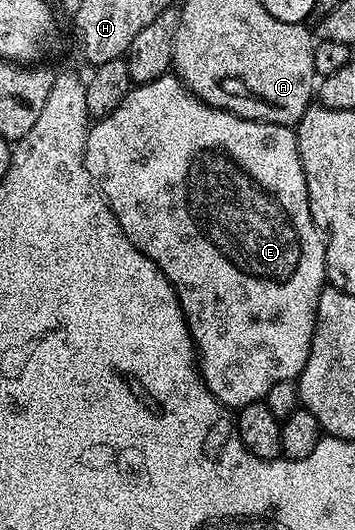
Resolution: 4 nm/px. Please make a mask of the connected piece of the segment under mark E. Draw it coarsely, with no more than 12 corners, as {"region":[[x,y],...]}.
{"region":[[176,75],[85,165],[240,410],[327,281],[296,131]]}

